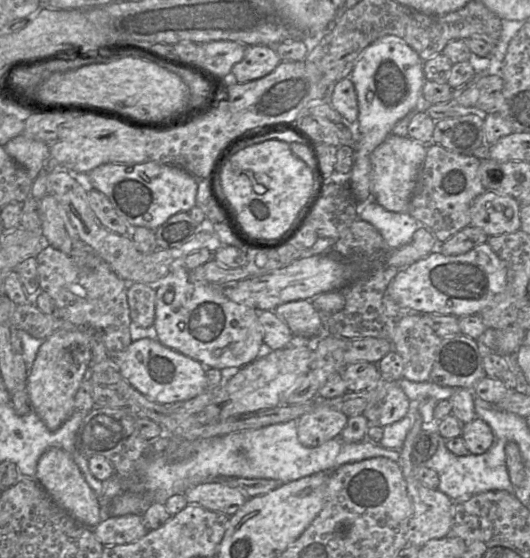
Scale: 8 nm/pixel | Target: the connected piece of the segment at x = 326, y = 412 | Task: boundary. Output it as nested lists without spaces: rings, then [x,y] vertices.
[[[318,405],[311,412],[297,419],[299,442],[305,447],[317,447],[340,436],[348,416],[325,405]]]

